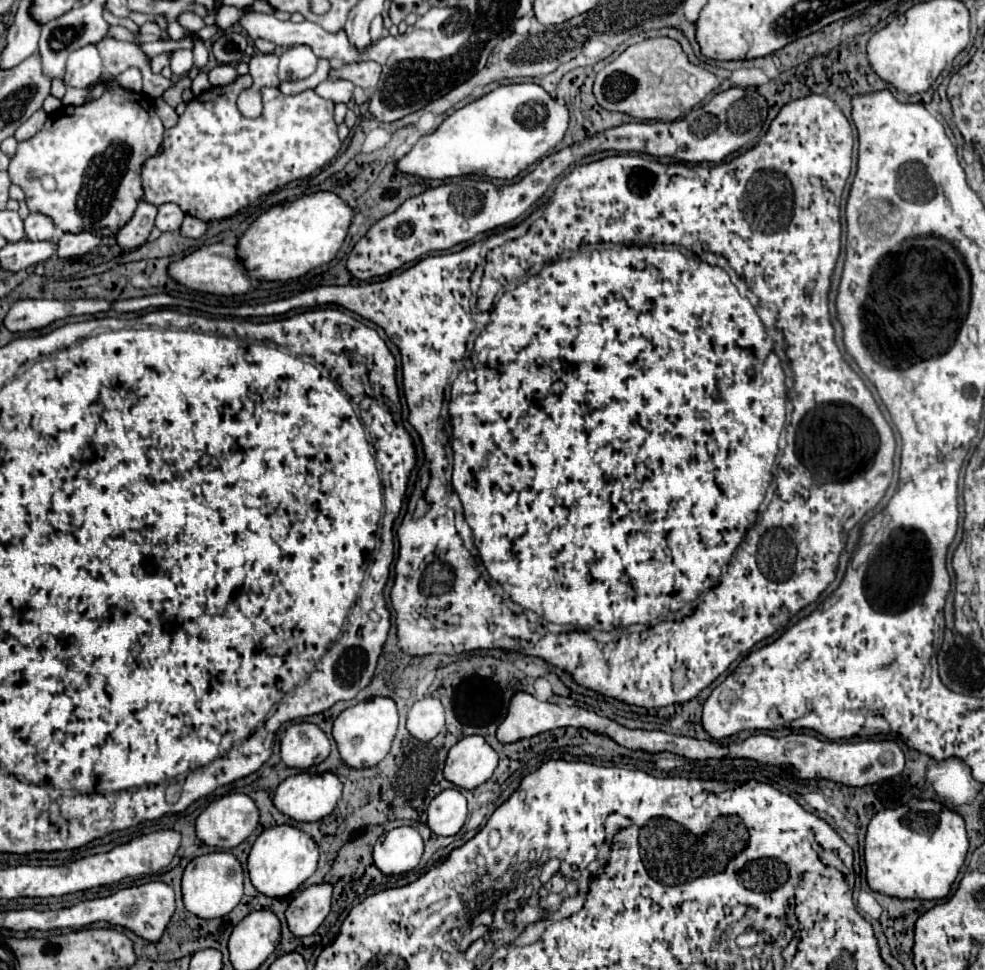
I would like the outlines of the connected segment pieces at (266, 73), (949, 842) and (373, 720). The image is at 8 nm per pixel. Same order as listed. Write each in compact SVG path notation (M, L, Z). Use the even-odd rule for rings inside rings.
M257 52L249 60L249 74L253 78L253 84L257 88L277 86L279 84L277 64L279 64L279 58L275 54L261 54L261 52Z
M923 800L915 806L903 804L877 812L865 836L867 884L871 890L895 898L945 898L965 862L967 850L969 840L963 818L941 802Z
M371 698L343 710L333 724L333 738L343 762L353 768L369 768L379 764L391 750L391 742L397 734L397 722L399 714L395 700L391 698Z

